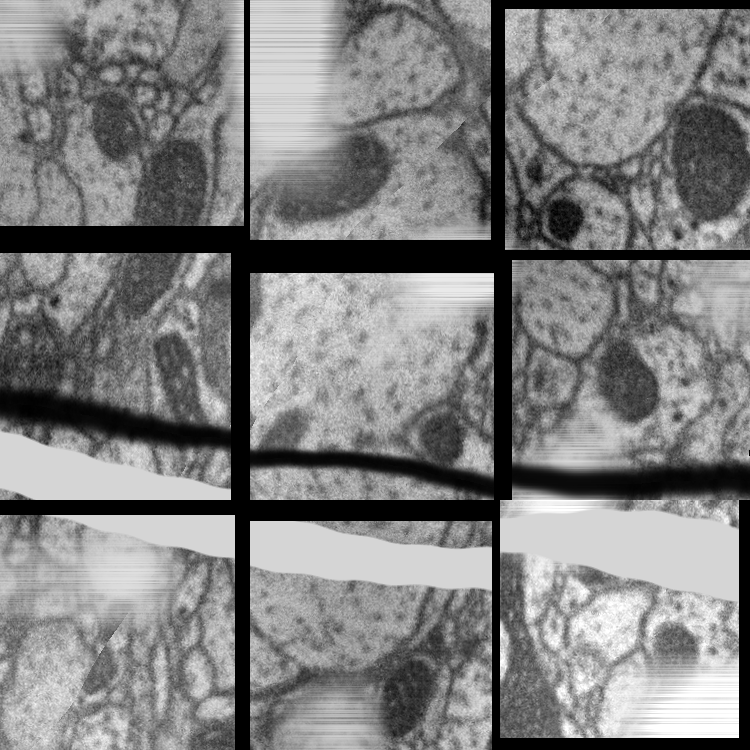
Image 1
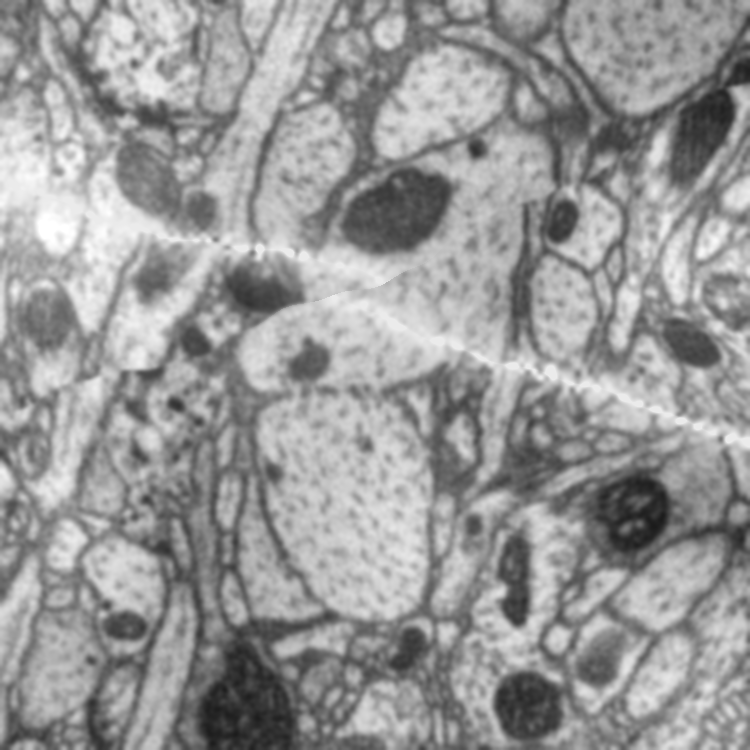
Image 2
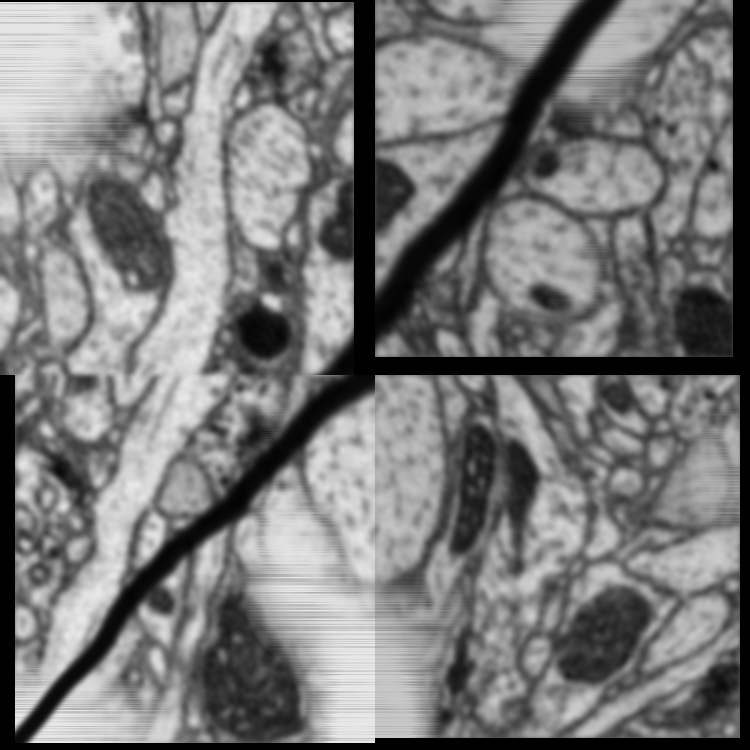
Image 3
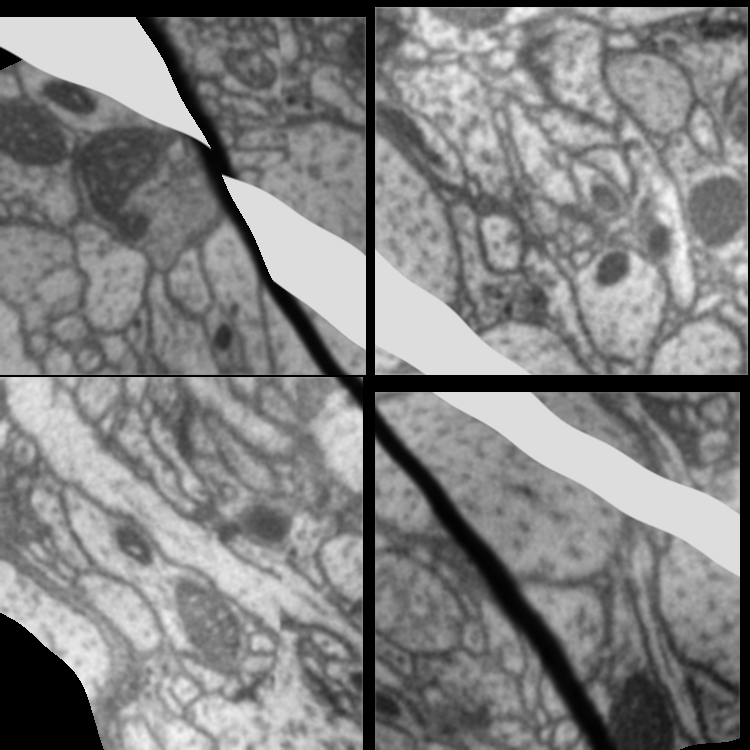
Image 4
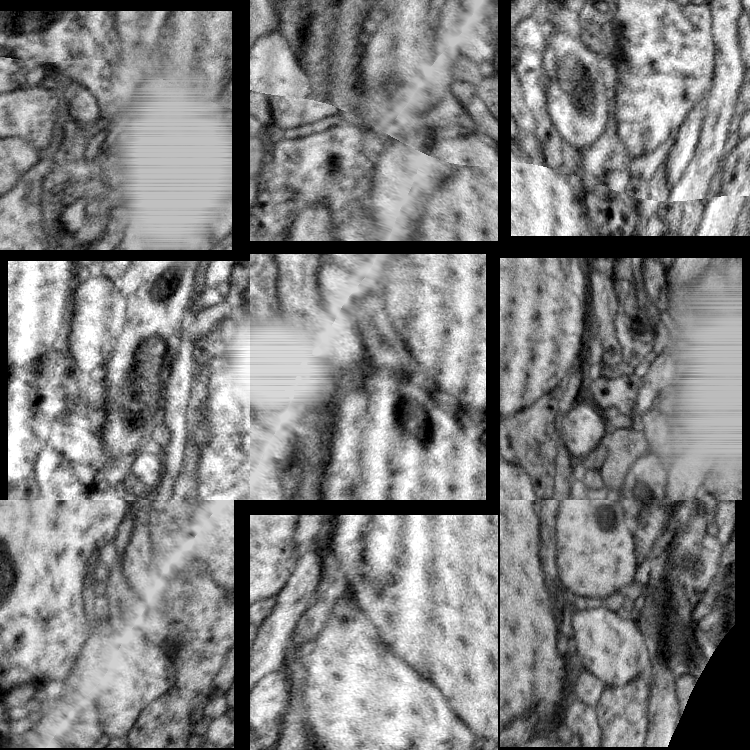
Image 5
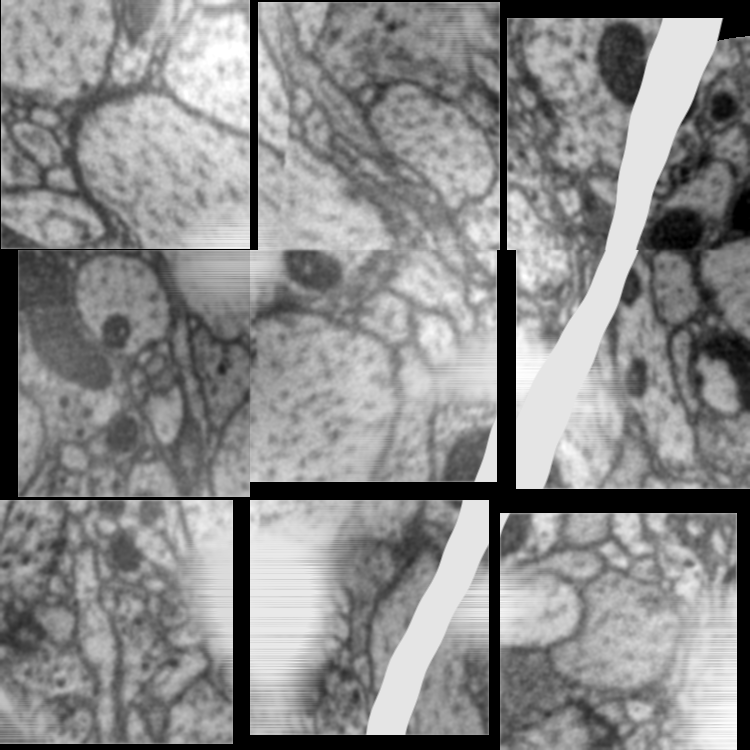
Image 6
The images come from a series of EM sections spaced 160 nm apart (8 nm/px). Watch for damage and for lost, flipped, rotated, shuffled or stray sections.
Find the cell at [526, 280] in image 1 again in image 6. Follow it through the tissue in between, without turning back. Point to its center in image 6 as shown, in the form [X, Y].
[125, 303]

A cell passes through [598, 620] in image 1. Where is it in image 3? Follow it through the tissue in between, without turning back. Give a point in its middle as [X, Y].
[692, 566]

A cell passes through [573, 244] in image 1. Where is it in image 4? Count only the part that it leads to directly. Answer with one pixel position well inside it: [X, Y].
[699, 355]

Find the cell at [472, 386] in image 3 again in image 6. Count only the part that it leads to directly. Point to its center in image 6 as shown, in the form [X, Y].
[167, 412]

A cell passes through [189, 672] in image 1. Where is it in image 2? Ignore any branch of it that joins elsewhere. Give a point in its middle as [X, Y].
[232, 602]

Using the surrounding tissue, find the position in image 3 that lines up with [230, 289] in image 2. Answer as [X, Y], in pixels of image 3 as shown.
[231, 335]

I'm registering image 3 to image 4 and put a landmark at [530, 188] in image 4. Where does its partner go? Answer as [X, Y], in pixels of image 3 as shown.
[553, 411]

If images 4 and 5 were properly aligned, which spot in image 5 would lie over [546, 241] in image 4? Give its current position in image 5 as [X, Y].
[586, 450]

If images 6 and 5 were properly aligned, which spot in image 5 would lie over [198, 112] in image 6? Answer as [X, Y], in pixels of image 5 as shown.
[460, 715]

